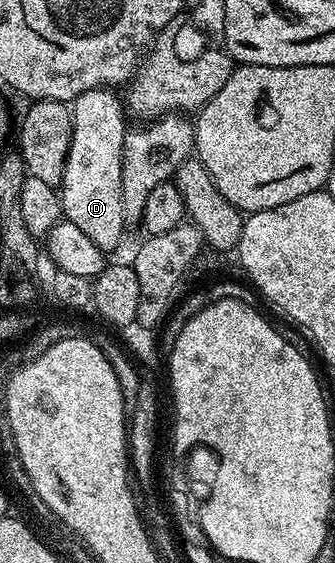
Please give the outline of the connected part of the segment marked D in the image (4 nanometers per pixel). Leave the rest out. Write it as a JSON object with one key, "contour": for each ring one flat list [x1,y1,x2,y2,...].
{"contour":[[100,88,90,90,76,98,71,109,71,119,73,120,73,132,71,133,71,143,69,152,65,160,65,172,63,173,63,184,61,187,61,197,63,200,63,218,66,221,77,224,97,248,104,252,111,252,119,246,119,241,123,238,123,230,127,226,127,221,121,208,121,164,123,163,123,145,125,136,129,129,128,123,123,123,125,118,125,106,114,89]]}

